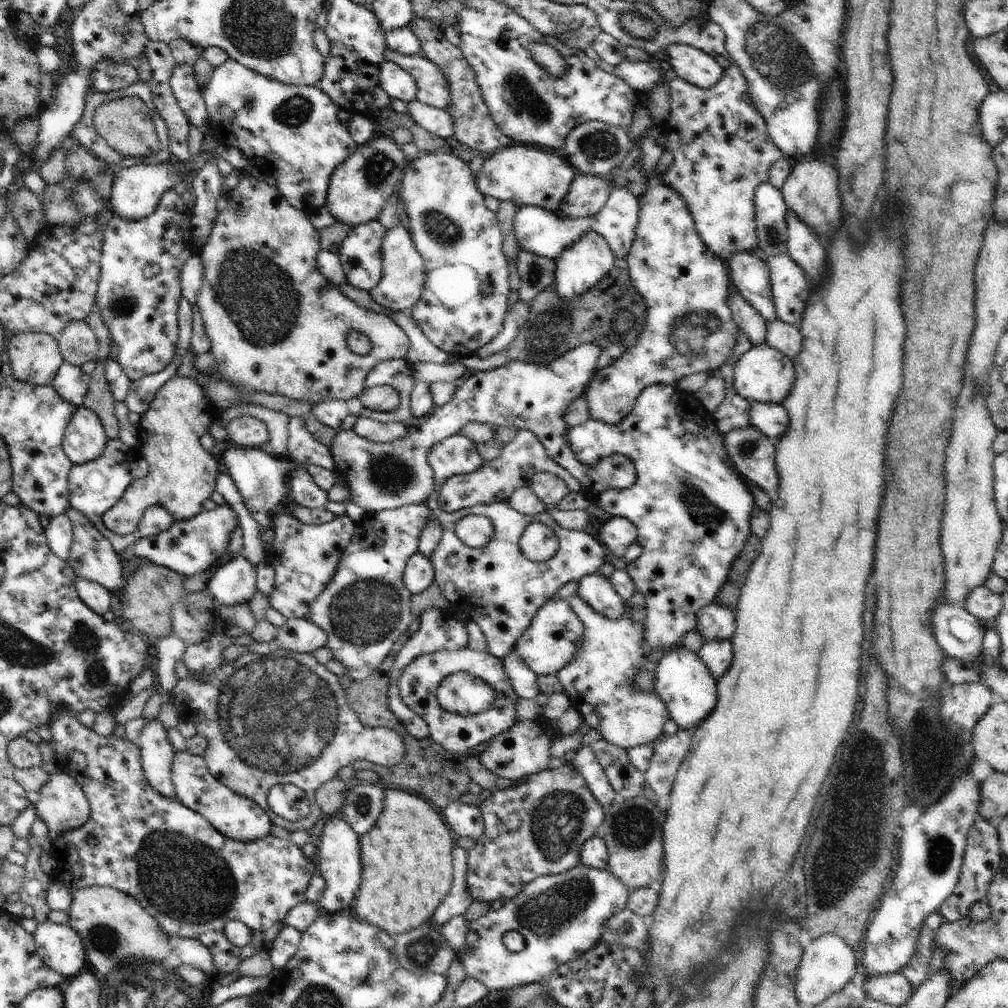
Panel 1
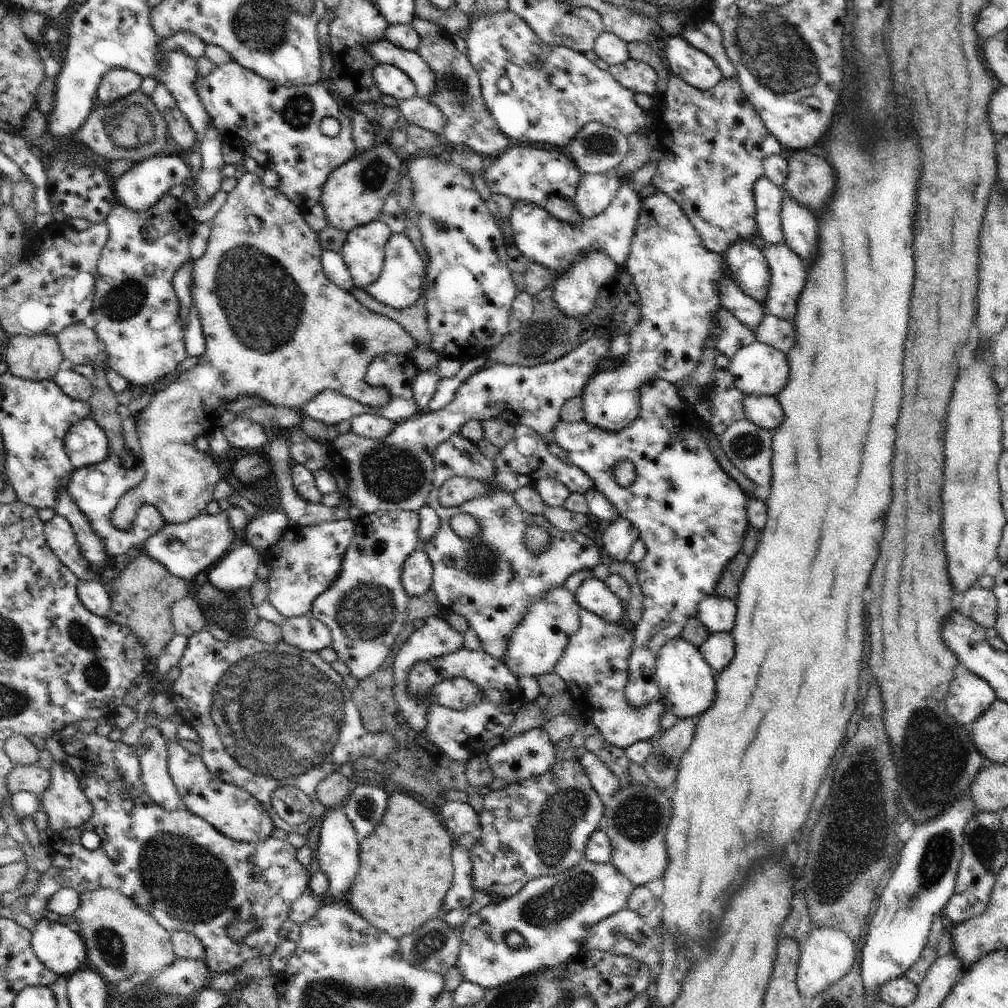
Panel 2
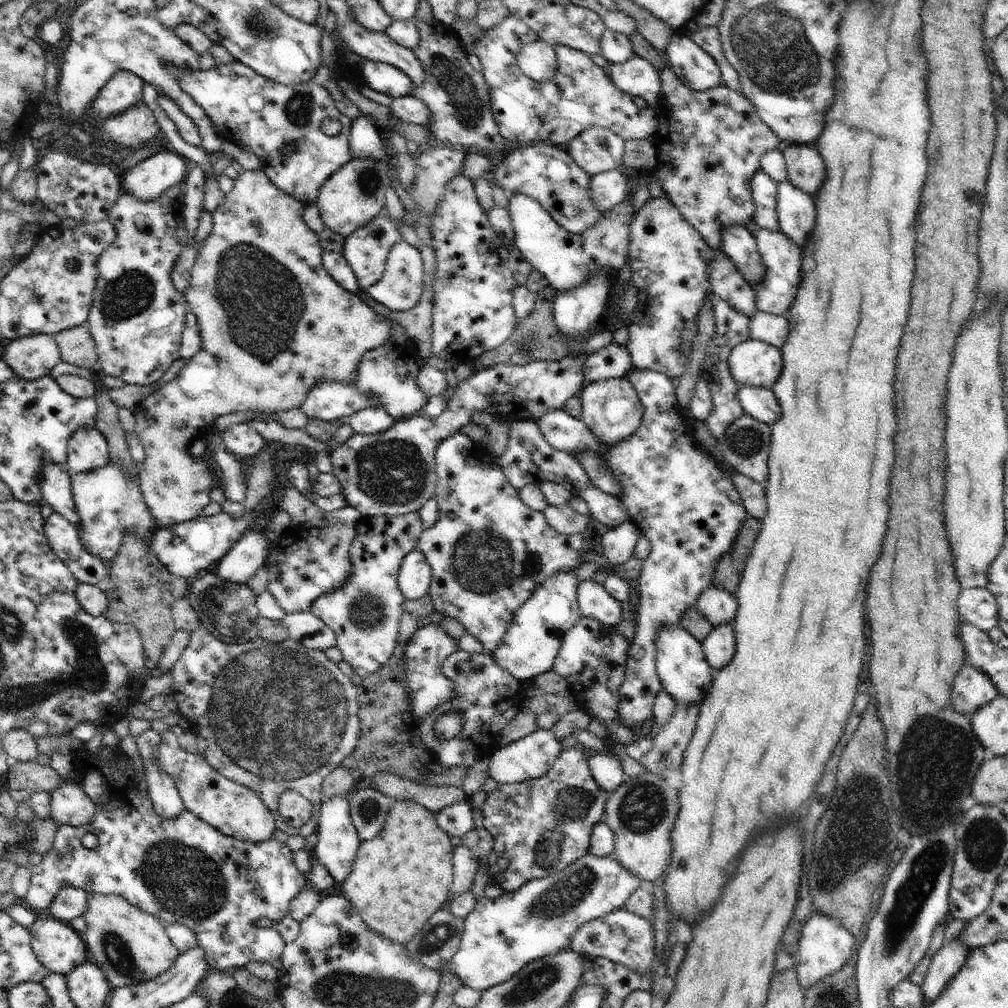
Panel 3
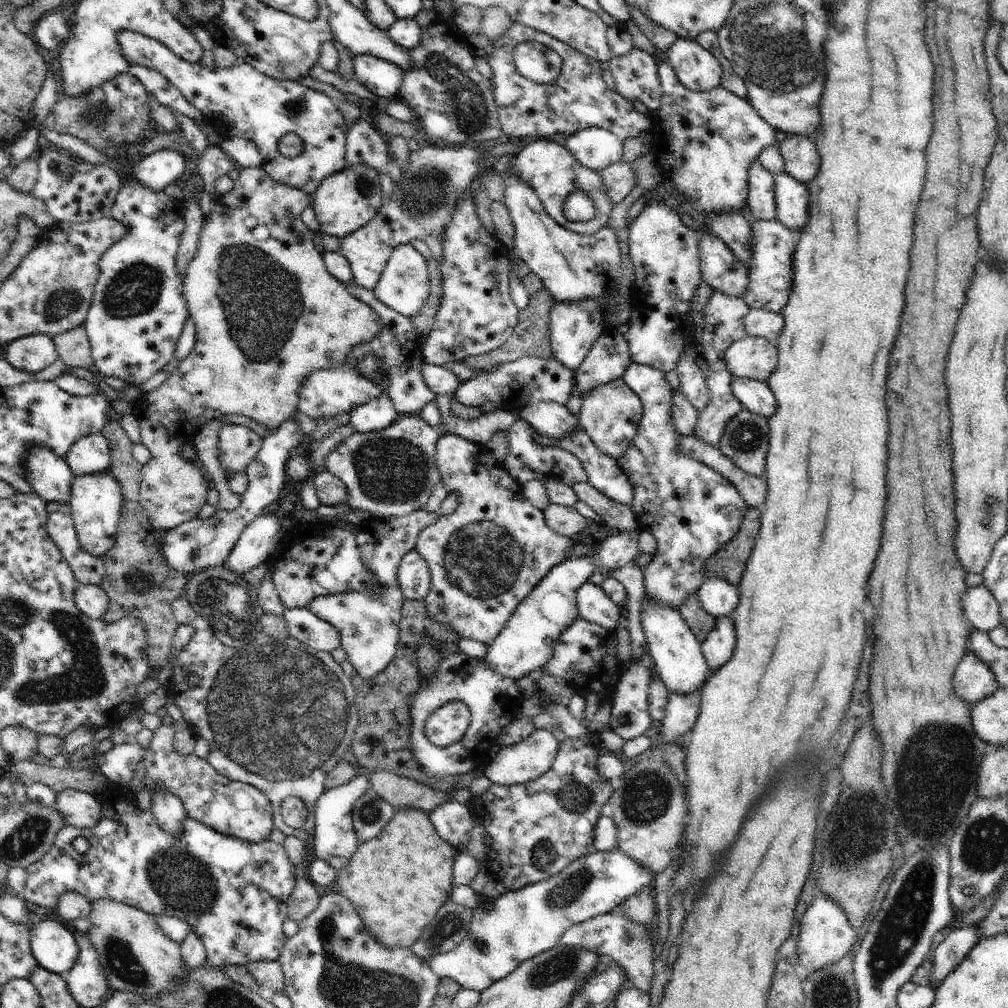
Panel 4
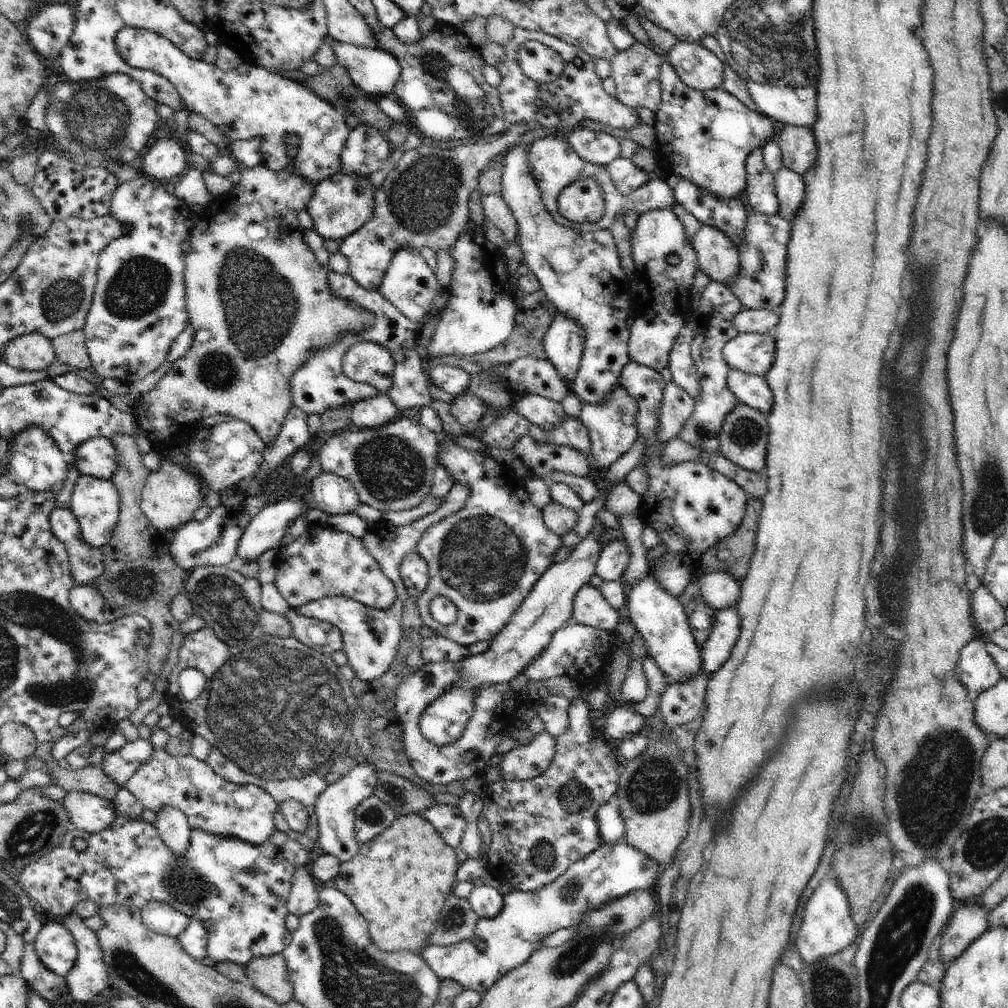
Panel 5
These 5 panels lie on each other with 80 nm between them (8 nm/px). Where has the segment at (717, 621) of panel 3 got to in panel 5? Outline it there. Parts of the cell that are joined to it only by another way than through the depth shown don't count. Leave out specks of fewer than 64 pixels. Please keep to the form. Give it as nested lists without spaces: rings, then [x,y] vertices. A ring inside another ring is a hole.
[[[711,572],[699,580],[703,601],[715,611],[736,606],[740,598],[740,584],[724,572]]]

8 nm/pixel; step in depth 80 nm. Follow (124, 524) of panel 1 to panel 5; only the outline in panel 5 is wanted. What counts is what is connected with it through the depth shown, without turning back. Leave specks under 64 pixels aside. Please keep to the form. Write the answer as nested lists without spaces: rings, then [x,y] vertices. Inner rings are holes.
[[[256,165],[252,168],[246,167],[240,171],[241,177],[237,183],[236,191],[229,197],[216,199],[213,203],[206,207],[201,213],[198,222],[190,232],[191,247],[185,258],[185,303],[189,314],[189,324],[195,328],[195,335],[188,349],[188,352],[177,360],[168,372],[160,379],[160,382],[147,393],[144,393],[134,404],[132,408],[132,416],[136,420],[137,428],[151,442],[155,448],[155,452],[160,455],[160,466],[158,469],[151,470],[146,479],[141,494],[141,509],[146,515],[152,526],[157,531],[176,530],[190,522],[192,514],[204,505],[205,489],[201,484],[200,478],[189,469],[184,468],[180,463],[175,463],[172,459],[164,457],[166,454],[167,442],[175,432],[181,429],[191,429],[199,424],[202,418],[207,416],[216,416],[216,414],[230,414],[236,419],[248,422],[250,426],[259,434],[259,437],[265,442],[266,446],[271,446],[278,436],[289,410],[293,407],[293,390],[291,389],[291,380],[297,369],[302,368],[313,353],[323,351],[331,347],[341,337],[347,333],[352,335],[360,334],[365,329],[371,329],[376,320],[373,312],[366,311],[359,307],[351,300],[341,299],[333,295],[328,282],[328,269],[325,269],[318,263],[318,259],[310,246],[304,240],[304,232],[306,231],[300,225],[297,217],[300,210],[307,208],[314,189],[303,177],[297,177],[293,171],[274,172],[266,165]]]

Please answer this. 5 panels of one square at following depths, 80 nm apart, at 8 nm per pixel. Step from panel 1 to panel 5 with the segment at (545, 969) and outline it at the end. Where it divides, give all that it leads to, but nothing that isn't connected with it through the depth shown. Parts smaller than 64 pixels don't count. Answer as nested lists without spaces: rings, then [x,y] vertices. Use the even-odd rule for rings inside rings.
[[[625,837],[614,844],[600,845],[588,856],[577,860],[564,874],[554,882],[536,891],[512,891],[503,896],[501,911],[492,918],[478,919],[473,930],[472,938],[460,941],[455,945],[445,947],[430,945],[422,952],[426,964],[439,976],[441,980],[452,979],[465,989],[479,992],[481,995],[490,990],[500,977],[524,964],[531,958],[531,954],[541,949],[546,938],[556,931],[573,927],[582,923],[588,911],[602,909],[613,900],[622,898],[633,890],[647,890],[658,880],[662,867],[646,853],[632,848]]]

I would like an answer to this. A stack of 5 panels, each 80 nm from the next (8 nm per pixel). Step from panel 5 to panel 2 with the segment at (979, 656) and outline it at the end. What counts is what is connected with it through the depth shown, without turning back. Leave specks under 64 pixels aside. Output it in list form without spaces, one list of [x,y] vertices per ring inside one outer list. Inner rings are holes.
[[[966,671],[963,675],[954,677],[949,686],[946,695],[946,712],[965,729],[972,734],[973,727],[971,724],[983,713],[990,708],[990,705],[997,699],[995,690],[977,674]]]

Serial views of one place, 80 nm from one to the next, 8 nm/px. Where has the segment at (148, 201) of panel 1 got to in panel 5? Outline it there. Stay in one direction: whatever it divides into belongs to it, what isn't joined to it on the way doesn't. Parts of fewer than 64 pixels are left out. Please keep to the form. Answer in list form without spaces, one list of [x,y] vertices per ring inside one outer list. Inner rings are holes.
[[[172,137],[157,140],[142,159],[141,175],[166,183],[182,174],[184,166],[190,162],[190,150],[177,141]]]

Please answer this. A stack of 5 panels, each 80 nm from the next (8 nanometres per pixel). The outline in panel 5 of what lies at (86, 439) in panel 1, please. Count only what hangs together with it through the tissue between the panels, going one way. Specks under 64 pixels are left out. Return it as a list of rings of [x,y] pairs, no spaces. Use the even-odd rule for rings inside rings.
[[[94,437],[81,442],[73,450],[71,458],[80,475],[106,480],[111,480],[119,462],[111,440],[106,437]]]

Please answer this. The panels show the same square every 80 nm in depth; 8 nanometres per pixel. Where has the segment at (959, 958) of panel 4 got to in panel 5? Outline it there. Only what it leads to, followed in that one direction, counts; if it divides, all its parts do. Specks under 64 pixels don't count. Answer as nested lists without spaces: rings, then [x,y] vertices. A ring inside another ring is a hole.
[[[968,901],[956,905],[953,917],[943,934],[939,950],[942,962],[950,966],[970,945],[987,931],[989,913],[980,908],[977,902]]]

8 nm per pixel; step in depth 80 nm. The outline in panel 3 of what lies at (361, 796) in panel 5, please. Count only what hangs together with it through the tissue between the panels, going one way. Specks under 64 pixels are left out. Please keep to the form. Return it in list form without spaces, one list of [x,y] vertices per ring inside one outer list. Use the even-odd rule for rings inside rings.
[[[355,790],[350,793],[341,793],[324,801],[320,808],[318,826],[315,832],[318,836],[318,842],[316,842],[314,848],[314,856],[320,865],[324,865],[328,869],[338,886],[341,886],[347,876],[350,876],[361,843],[349,813],[351,807],[349,800],[354,793]]]

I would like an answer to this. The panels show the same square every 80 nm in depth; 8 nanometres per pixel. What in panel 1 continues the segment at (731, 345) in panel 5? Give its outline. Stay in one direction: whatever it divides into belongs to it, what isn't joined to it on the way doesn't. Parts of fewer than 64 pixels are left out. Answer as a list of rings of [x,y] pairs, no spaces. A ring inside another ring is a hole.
[[[768,344],[753,346],[745,352],[734,367],[734,390],[743,399],[752,403],[782,404],[794,384],[794,366],[779,350]]]

